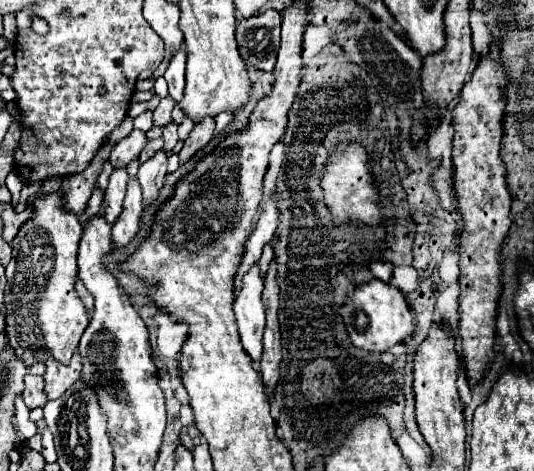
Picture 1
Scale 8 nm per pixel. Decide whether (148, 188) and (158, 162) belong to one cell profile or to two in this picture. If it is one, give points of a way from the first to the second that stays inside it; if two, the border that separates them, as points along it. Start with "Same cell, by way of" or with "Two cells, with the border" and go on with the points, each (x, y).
Same cell, by way of (149, 186)

